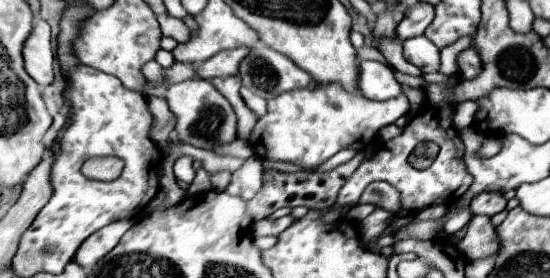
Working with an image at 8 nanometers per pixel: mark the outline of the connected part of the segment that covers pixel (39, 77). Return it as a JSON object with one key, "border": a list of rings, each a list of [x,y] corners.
{"border":[[[39,16],[33,22],[33,30],[23,44],[25,70],[37,84],[49,86],[53,82],[53,48],[51,48],[51,28]]]}

